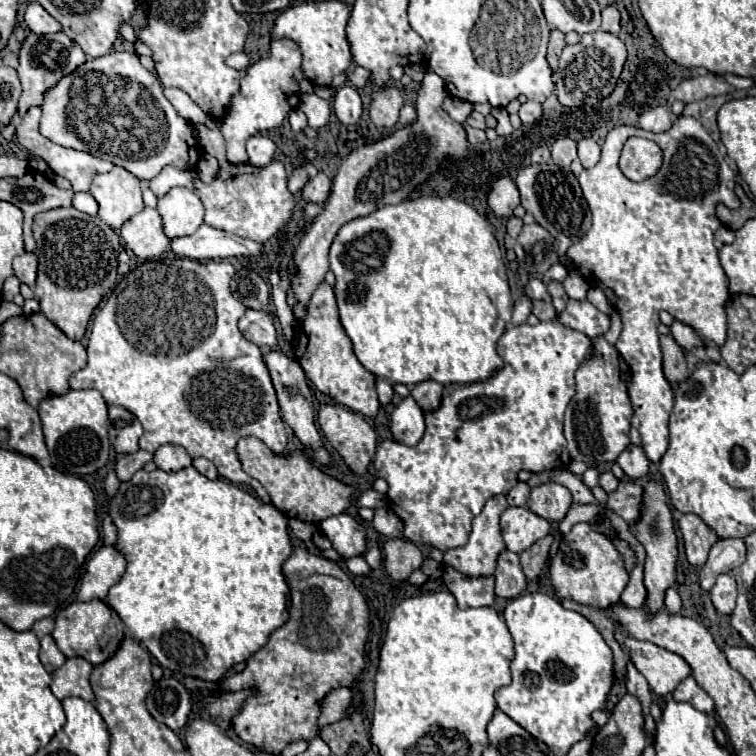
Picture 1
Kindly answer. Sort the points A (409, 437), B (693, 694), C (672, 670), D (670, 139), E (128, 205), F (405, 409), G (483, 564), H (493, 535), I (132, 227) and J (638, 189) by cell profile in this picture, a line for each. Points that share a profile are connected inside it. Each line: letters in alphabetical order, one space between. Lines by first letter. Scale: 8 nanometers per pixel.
A F
B
C
D J
E
G H
I

